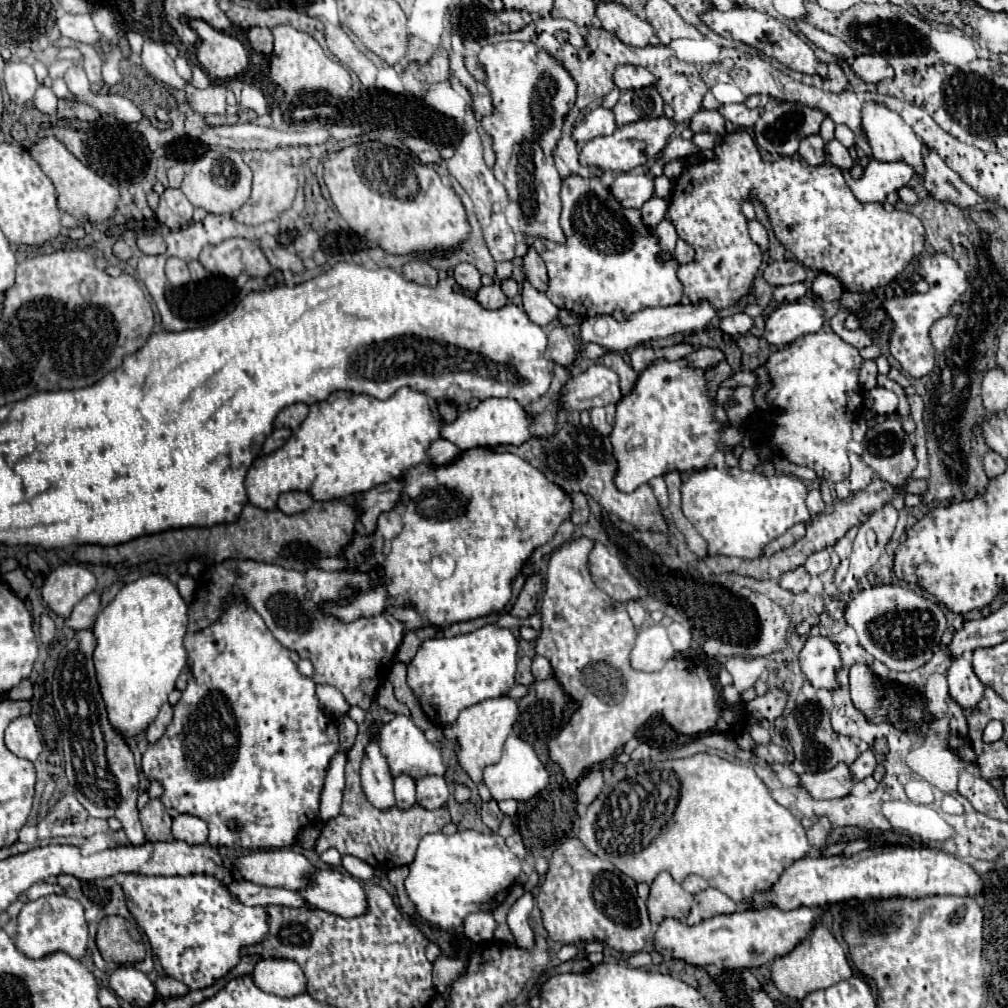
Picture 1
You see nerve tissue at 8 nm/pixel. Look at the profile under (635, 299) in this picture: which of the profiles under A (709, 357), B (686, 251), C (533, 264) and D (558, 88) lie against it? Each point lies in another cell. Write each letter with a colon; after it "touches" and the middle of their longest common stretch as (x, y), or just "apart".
A: apart
B: touches (677, 259)
C: touches (543, 262)
D: touches (558, 219)

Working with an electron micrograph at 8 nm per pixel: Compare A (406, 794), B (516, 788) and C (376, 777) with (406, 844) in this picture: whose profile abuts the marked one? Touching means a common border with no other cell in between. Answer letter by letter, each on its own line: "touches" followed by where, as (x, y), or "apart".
A: touches (404, 808)
B: apart
C: touches (361, 785)

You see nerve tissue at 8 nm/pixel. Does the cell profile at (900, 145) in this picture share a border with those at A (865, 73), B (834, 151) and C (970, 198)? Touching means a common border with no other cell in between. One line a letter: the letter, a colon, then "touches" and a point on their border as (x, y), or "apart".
A: apart
B: apart
C: touches (922, 160)

